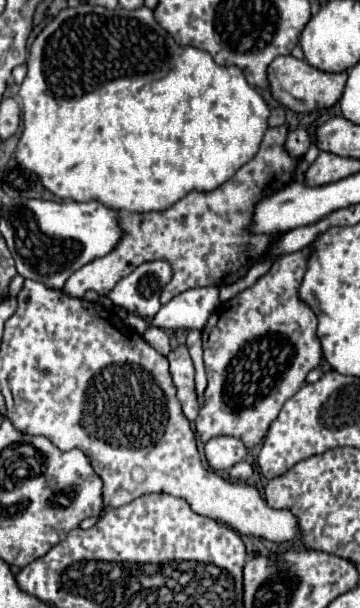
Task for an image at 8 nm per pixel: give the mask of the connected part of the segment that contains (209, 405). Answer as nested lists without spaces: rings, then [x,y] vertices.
[[[313,244],[303,250],[281,256],[267,274],[263,274],[253,286],[245,288],[237,294],[235,302],[225,312],[225,306],[215,322],[215,326],[207,326],[203,332],[203,362],[207,372],[207,388],[203,396],[203,406],[195,420],[195,430],[203,442],[215,436],[235,436],[247,448],[261,444],[269,424],[277,418],[281,406],[303,388],[307,374],[319,366],[321,342],[317,338],[317,316],[299,298],[299,286],[307,270],[307,260],[313,252]]]

